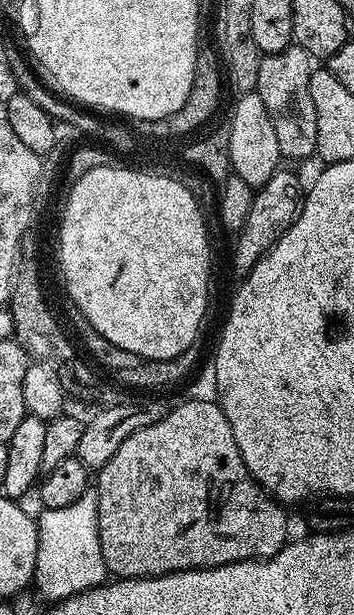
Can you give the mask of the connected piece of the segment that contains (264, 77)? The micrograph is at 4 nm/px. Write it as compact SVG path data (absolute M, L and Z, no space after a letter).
M295 45L273 55L264 55L260 60L255 94L262 97L262 105L266 105L270 121L274 121L278 149L285 160L308 159L316 155L318 116L314 113L314 101L310 97L310 73L313 69L313 56Z

